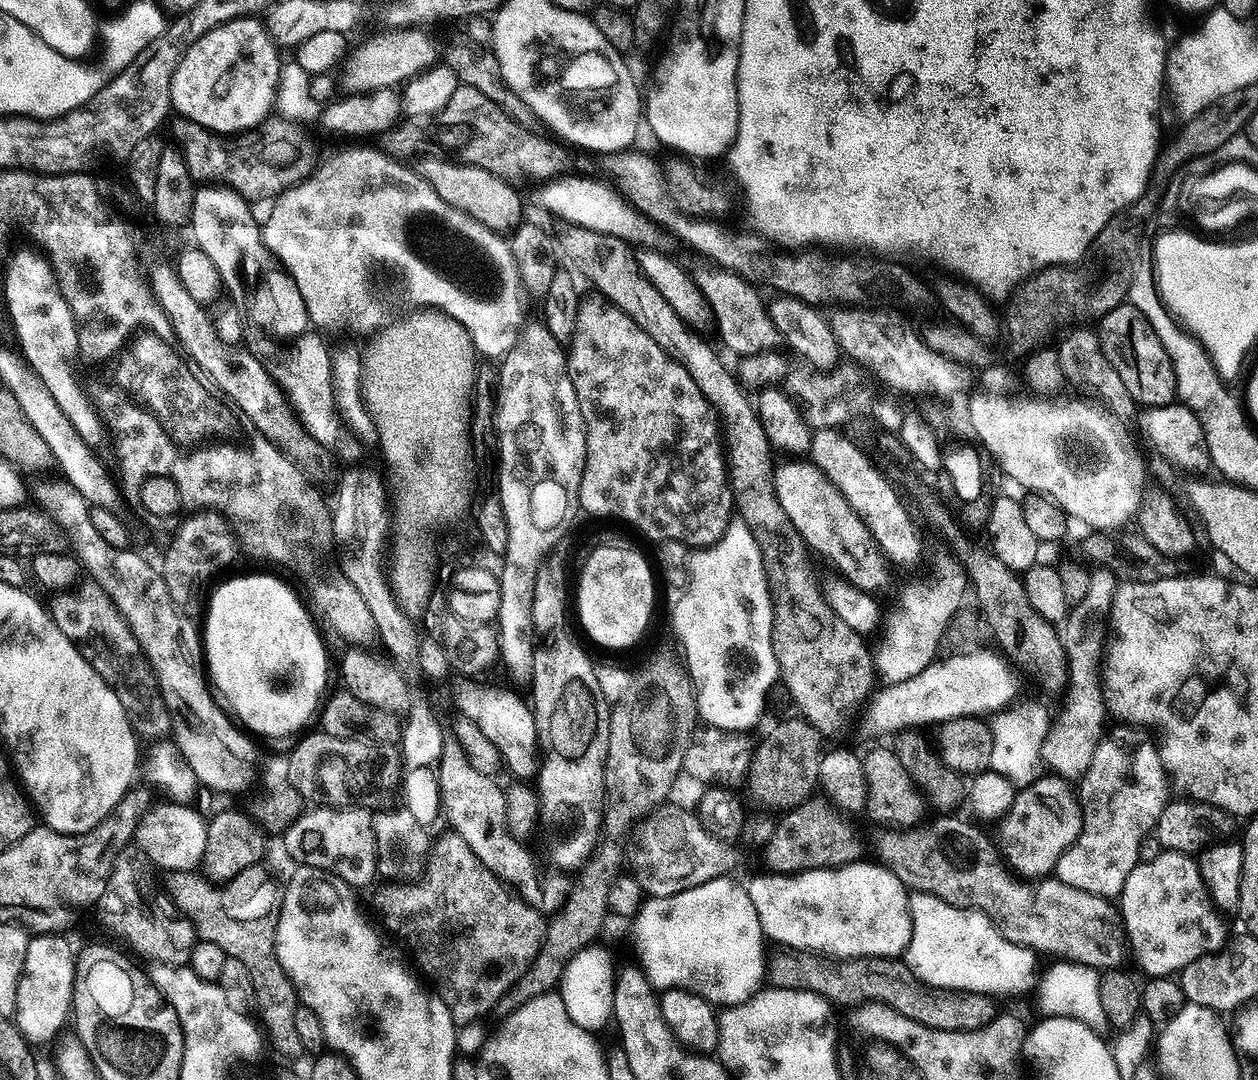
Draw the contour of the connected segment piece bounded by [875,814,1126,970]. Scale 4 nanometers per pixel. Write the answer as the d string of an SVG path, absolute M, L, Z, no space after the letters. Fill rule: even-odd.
M940 814L935 818L937 820L929 819L927 822L921 822L915 828L891 828L885 827L876 836L876 856L875 859L884 867L889 868L901 882L904 883L905 888L912 892L925 892L934 898L942 898L942 902L950 902L950 906L958 906L959 908L973 908L982 914L986 914L992 919L992 925L1010 942L1021 944L1023 948L1031 948L1037 954L1052 956L1048 958L1055 958L1057 961L1071 960L1074 964L1085 964L1097 970L1105 969L1119 969L1124 963L1124 952L1126 954L1126 939L1124 925L1121 923L1121 915L1118 911L1117 905L1111 899L1095 896L1094 894L1086 894L1086 890L1074 890L1074 886L1066 886L1062 881L1055 878L1021 878L1013 873L1012 869L1008 867L1007 863L1002 859L1001 853L998 851L997 845L992 844L975 828L977 825L971 819L959 820L959 815L956 814Z

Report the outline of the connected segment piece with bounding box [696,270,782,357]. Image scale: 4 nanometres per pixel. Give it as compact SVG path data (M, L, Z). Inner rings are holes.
M714 270L716 272L699 273L696 276L696 285L700 287L702 292L706 294L706 300L710 302L712 307L712 317L716 330L720 330L719 343L733 350L736 350L741 356L753 356L765 350L772 350L777 347L775 345L781 343L782 337L779 330L776 329L774 322L771 320L769 305L759 296L757 289L749 284L742 276L726 270Z

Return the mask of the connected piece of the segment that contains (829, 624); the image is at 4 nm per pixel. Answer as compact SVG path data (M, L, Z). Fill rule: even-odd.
M573 226L558 236L558 248L563 259L565 256L569 260L567 263L577 273L580 271L596 287L593 289L599 295L605 296L611 304L621 308L630 318L634 318L634 322L638 322L638 326L642 326L642 330L646 330L646 334L650 334L650 338L654 338L654 342L662 346L667 356L674 362L678 362L682 370L690 374L690 378L694 378L694 386L702 390L706 402L716 413L719 427L722 429L728 485L732 488L732 503L739 519L744 520L754 534L754 540L762 556L763 581L772 596L772 645L779 683L782 688L784 684L789 698L796 703L796 708L800 711L797 713L808 723L813 724L817 732L827 734L827 732L838 731L848 720L847 712L860 702L862 704L867 701L873 691L874 656L869 645L868 648L864 645L865 637L859 632L850 630L850 626L846 626L846 622L842 622L842 618L838 618L838 614L830 610L822 591L821 581L819 579L816 581L816 576L812 573L812 564L808 561L810 549L805 544L802 534L786 516L778 500L778 494L775 493L774 461L772 462L774 449L772 443L766 438L766 430L762 430L762 422L756 412L755 403L740 381L736 379L736 373L730 373L721 365L717 349L713 346L711 348L704 341L705 337L701 333L692 331L686 322L682 322L682 318L674 314L670 302L666 302L666 298L662 298L662 294L654 290L654 282L650 282L650 278L646 278L646 274L640 269L636 252L628 242L607 236L606 233Z

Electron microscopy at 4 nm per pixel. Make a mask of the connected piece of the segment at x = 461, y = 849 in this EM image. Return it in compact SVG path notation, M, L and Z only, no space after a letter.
M451 830L445 831L445 833L431 843L420 876L413 880L394 880L396 882L380 887L374 896L374 906L380 912L385 926L406 942L417 964L428 974L434 984L432 986L436 995L450 1010L452 1021L455 1022L458 1028L464 1028L464 1026L482 1017L486 1012L489 1011L491 1013L502 994L508 992L510 986L514 984L518 977L528 972L528 968L545 940L547 919L540 917L541 913L537 909L530 907L519 897L516 897L503 881L500 881L492 871L486 869L486 866L478 861L478 856L474 854L464 838Z

